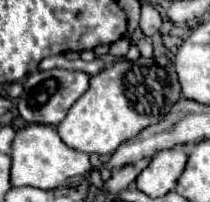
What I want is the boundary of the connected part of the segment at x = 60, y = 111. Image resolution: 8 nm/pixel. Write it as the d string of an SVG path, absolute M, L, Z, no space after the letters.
M38 70L26 76L24 80L24 90L16 100L16 110L18 114L28 122L28 124L50 124L58 126L70 106L86 92L90 76L84 72L70 72L70 70Z

